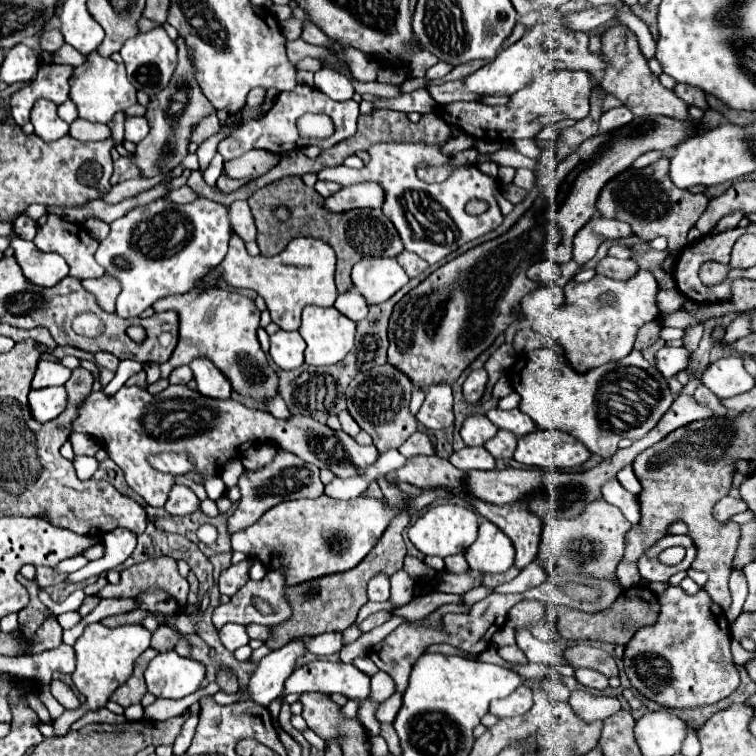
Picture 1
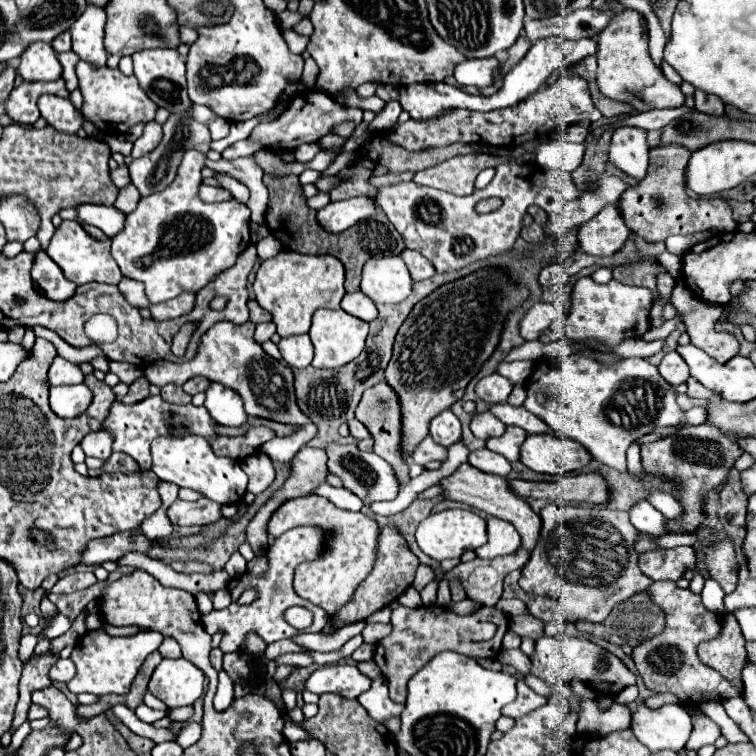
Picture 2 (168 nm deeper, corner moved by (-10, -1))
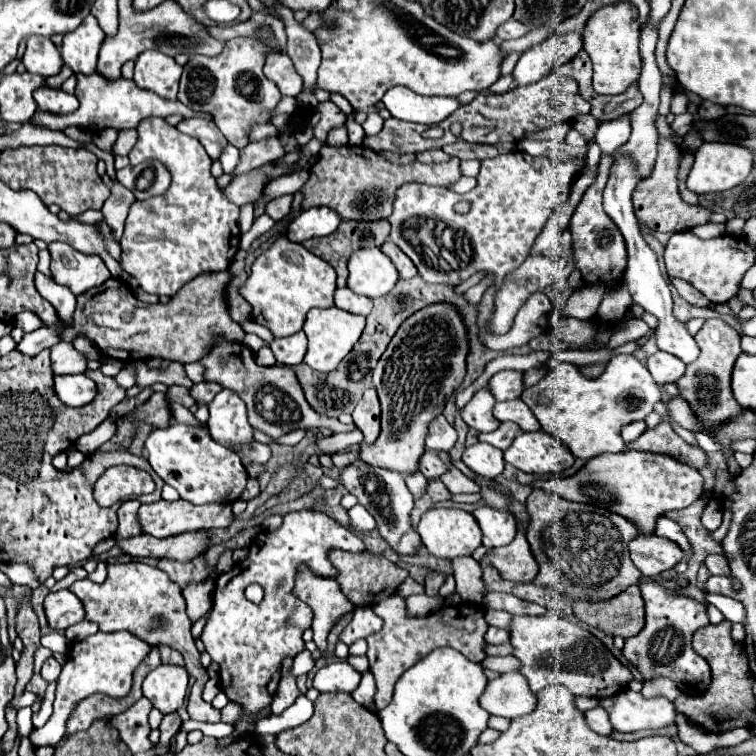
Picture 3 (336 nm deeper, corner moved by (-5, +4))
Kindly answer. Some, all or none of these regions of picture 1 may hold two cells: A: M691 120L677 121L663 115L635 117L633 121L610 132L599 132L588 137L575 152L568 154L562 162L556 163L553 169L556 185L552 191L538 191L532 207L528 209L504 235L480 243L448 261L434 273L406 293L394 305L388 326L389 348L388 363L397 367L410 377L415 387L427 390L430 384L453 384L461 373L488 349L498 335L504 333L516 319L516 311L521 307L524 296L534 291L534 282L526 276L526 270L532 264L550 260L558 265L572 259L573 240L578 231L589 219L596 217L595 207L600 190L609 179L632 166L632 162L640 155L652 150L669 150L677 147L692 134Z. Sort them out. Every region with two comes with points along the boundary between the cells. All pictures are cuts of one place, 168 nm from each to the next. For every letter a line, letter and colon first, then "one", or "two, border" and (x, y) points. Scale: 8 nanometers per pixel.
A: one

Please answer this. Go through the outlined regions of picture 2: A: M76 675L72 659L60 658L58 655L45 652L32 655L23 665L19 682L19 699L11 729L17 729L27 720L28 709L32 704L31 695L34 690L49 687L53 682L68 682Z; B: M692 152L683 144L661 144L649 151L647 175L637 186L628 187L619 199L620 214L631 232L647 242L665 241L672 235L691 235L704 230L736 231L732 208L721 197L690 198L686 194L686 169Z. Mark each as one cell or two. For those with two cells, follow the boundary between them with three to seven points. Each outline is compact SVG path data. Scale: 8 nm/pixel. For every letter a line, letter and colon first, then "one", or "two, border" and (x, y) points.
A: two, border (58, 656), (48, 669), (48, 676), (53, 681)
B: one

